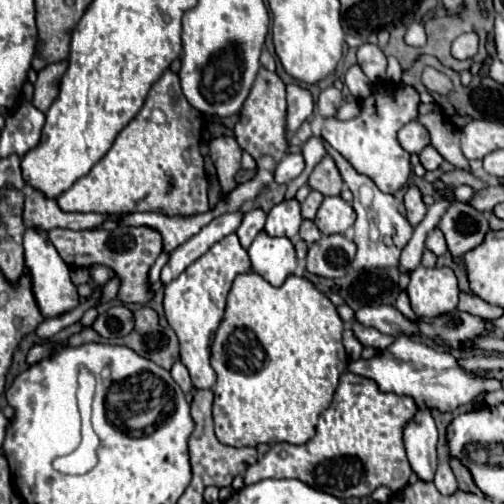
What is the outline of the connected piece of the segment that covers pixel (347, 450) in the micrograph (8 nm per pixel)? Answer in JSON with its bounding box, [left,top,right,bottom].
[245,373,415,501]

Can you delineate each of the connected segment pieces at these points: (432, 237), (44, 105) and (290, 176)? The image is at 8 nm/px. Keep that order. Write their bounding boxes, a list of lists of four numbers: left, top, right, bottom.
[[425,227,447,255],[33,61,67,111],[275,153,305,183]]

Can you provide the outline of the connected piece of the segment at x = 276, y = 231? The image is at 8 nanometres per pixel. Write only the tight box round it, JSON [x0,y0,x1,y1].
[265,197,303,239]

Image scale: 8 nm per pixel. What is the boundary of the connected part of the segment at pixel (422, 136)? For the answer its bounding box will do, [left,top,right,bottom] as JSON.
[399,121,431,155]

